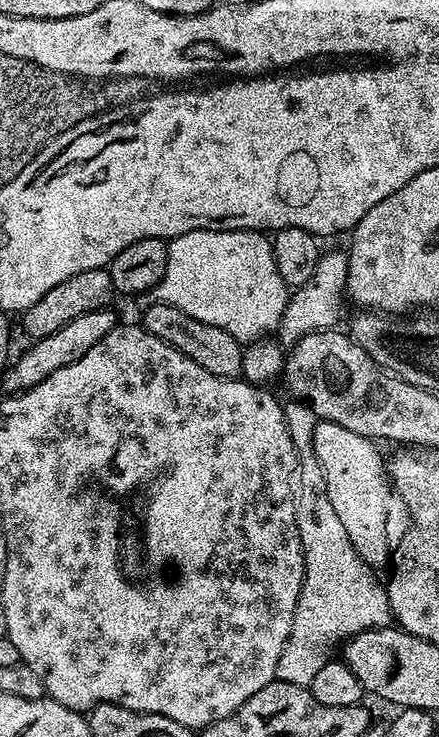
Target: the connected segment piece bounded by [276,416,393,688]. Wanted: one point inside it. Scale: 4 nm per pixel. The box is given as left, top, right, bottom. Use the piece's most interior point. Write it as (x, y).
(341, 597)

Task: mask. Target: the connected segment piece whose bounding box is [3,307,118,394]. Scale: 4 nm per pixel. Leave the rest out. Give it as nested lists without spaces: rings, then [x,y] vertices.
[[[106,307],[102,310],[94,310],[90,314],[78,314],[78,318],[74,318],[74,322],[66,322],[66,326],[62,326],[62,330],[49,336],[33,339],[32,345],[17,360],[15,357],[3,369],[3,372],[5,371],[5,393],[19,394],[30,390],[34,386],[38,386],[38,382],[46,382],[46,378],[50,378],[50,374],[54,374],[54,370],[62,370],[66,366],[70,366],[70,362],[78,362],[78,358],[82,358],[82,354],[86,354],[86,350],[98,346],[98,342],[102,342],[102,338],[106,338],[106,334],[110,334],[110,330],[116,328],[118,317],[112,311],[111,307]]]

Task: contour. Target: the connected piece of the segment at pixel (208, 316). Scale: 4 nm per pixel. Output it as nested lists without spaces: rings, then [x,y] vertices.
[[[194,230],[181,236],[173,236],[167,241],[167,245],[166,274],[160,279],[160,285],[154,289],[155,299],[159,303],[174,306],[190,314],[190,318],[198,318],[198,322],[218,326],[218,330],[226,330],[226,334],[230,334],[244,346],[254,340],[263,340],[277,331],[282,322],[283,311],[286,310],[290,289],[282,282],[282,274],[278,274],[271,239],[263,231]]]

